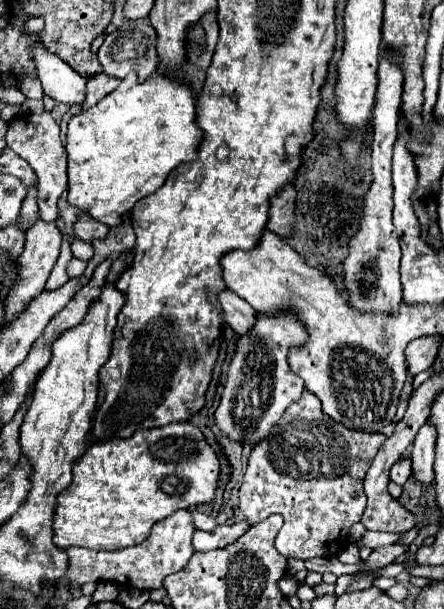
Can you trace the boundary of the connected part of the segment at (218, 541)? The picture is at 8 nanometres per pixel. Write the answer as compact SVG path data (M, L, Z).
M234 523L234 525L220 525L214 531L196 531L194 533L194 549L196 551L212 551L226 547L228 543L236 541L244 531L248 531L248 523Z

